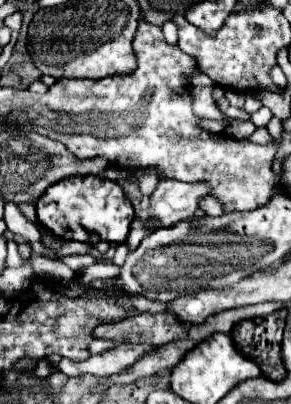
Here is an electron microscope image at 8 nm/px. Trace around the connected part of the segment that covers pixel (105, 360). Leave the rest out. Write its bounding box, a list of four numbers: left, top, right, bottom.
[57,344,155,376]

